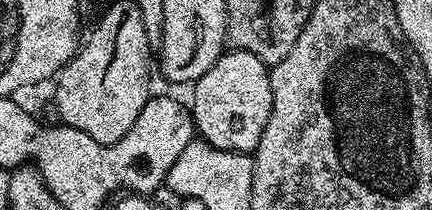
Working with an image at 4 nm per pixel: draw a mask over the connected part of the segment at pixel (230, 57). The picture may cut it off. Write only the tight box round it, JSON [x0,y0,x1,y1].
[190,50,272,152]

